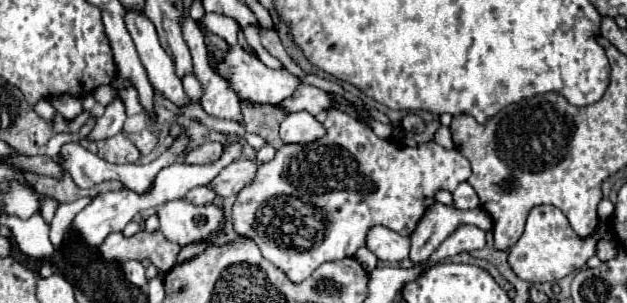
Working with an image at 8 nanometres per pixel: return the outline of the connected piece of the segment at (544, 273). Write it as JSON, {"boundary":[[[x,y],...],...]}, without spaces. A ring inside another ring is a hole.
{"boundary":[[[535,206],[527,216],[527,226],[519,242],[509,250],[509,264],[515,274],[529,284],[555,282],[567,274],[585,266],[585,262],[597,254],[595,238],[581,238],[573,232],[565,214],[555,206]]]}

